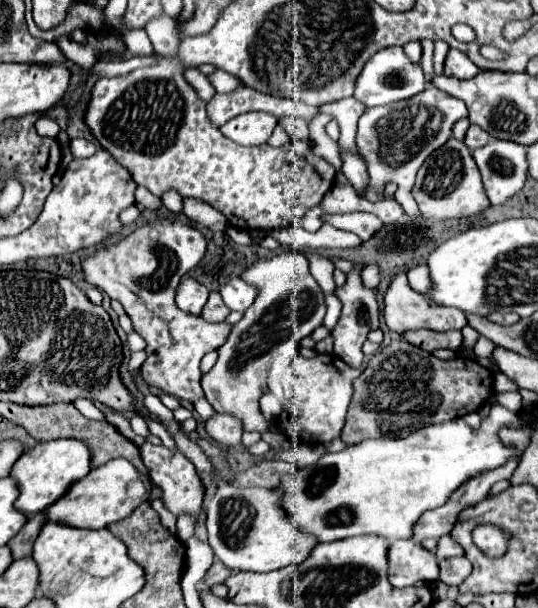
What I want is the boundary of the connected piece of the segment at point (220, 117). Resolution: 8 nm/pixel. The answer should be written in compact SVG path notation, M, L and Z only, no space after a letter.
M239 82L239 86L231 94L215 94L207 102L209 118L217 126L223 126L233 116L251 112L251 110L265 110L265 112L275 114L277 118L281 118L285 114L293 114L293 116L311 120L315 116L313 106L307 106L307 104L291 100L291 98L275 98L269 94L261 94L261 92L245 86L243 82Z

